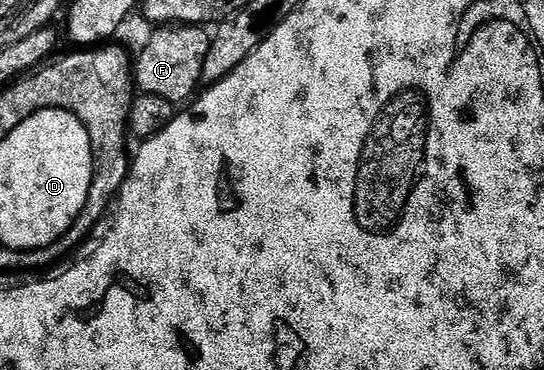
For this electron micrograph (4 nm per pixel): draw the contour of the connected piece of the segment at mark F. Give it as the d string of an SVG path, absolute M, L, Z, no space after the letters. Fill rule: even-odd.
M183 24L158 27L150 35L147 48L136 53L136 87L147 94L159 94L159 98L167 98L176 105L180 105L181 100L188 101L202 87L203 62L207 59L210 39L210 33L201 26Z

